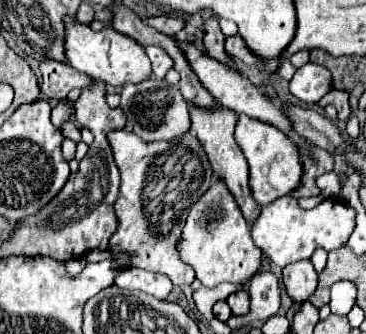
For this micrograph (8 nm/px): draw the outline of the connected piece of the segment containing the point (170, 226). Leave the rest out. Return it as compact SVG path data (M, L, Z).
M110 131L108 143L120 169L120 195L114 203L118 229L114 231L108 249L132 253L132 267L162 273L170 277L176 287L190 285L194 281L194 271L180 261L176 243L182 235L190 207L208 191L214 175L196 133L188 131L172 141L144 143L134 133Z

